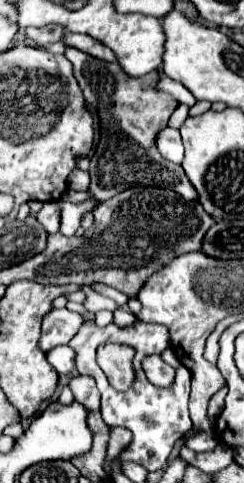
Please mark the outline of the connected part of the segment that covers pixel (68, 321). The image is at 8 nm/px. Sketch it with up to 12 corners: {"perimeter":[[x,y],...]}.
{"perimeter":[[53,309],[43,319],[39,349],[49,353],[77,335],[83,317]]}

